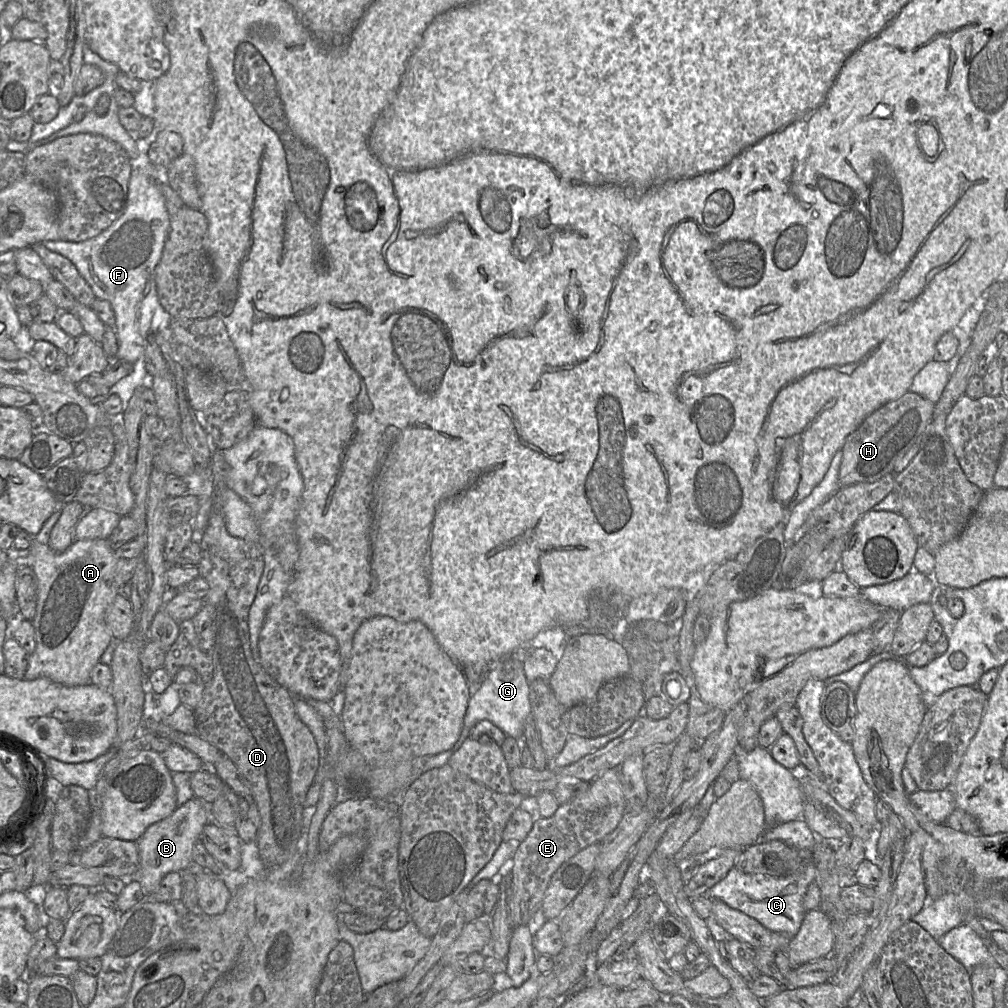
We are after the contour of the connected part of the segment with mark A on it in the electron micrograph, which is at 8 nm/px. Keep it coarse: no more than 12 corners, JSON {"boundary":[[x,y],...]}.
{"boundary":[[108,539],[54,552],[38,580],[26,680],[90,683],[120,592]]}

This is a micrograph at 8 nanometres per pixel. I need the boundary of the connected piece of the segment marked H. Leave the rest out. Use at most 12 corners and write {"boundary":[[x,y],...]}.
{"boundary":[[908,391],[868,417],[842,448],[840,487],[893,469],[933,418]]}

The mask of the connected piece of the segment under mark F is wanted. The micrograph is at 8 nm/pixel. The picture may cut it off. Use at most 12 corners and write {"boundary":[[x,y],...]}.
{"boundary":[[152,163],[124,213],[68,258],[115,314],[116,359],[144,356],[170,215]]}

